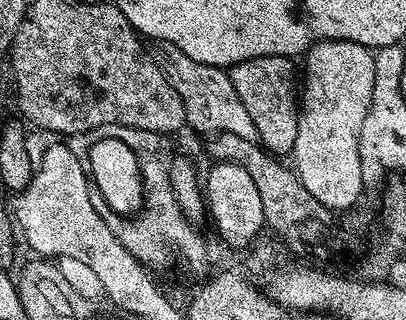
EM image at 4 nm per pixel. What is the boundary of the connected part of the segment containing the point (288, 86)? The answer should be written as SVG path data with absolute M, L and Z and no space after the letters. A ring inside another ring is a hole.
M276 54L243 60L239 64L228 67L231 84L235 84L235 92L243 100L255 124L256 137L260 145L274 156L292 155L295 144L299 113L299 86L298 83L293 83L293 62L292 57Z

